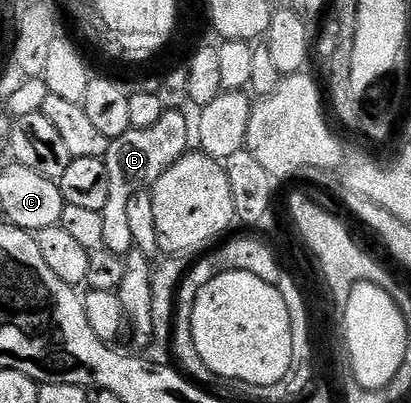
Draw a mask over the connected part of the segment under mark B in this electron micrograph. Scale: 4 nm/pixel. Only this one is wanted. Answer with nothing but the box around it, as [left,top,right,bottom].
[103,112,191,258]

